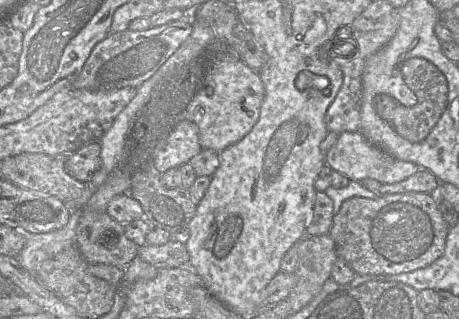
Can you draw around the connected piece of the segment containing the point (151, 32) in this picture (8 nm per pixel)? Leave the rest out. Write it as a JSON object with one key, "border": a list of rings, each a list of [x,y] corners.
{"border":[[[192,19],[172,21],[143,31],[127,29],[110,33],[92,49],[81,72],[73,79],[77,89],[109,92],[124,87],[138,88],[148,80],[192,32]]]}

